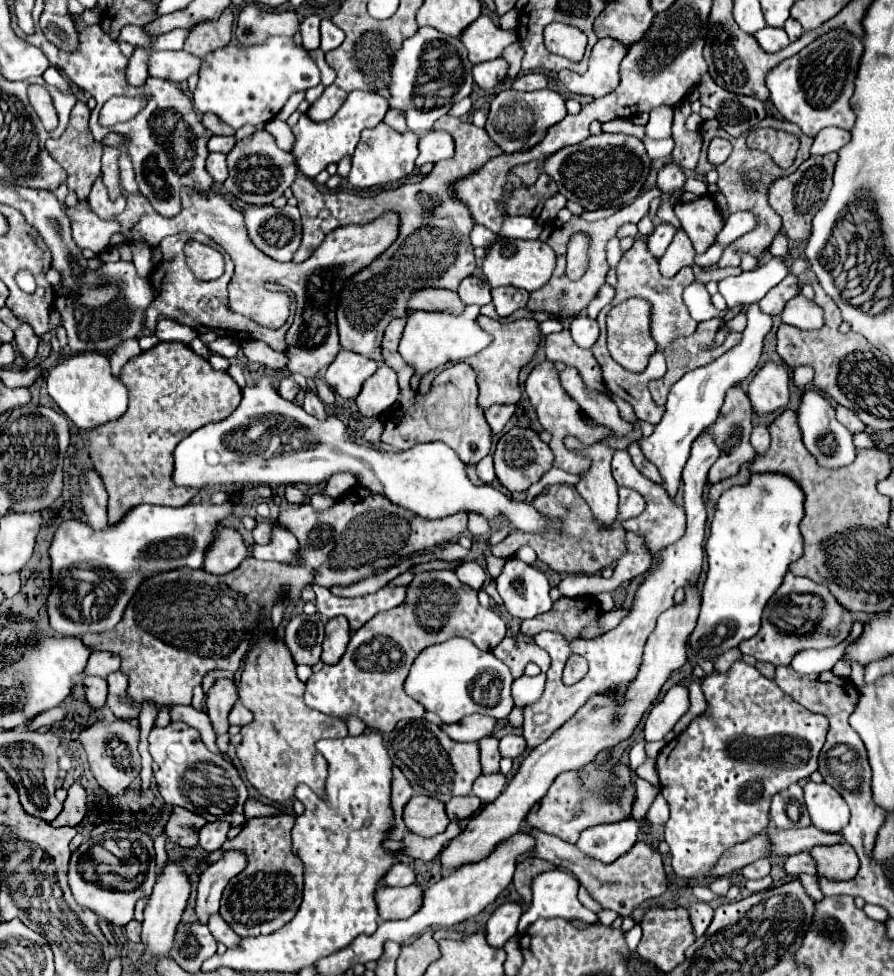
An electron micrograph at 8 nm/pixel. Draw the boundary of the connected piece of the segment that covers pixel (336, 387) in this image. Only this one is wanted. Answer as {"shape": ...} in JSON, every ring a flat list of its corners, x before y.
{"shape":[[340,350,336,360,326,370,326,382,338,396,352,400,360,394,362,384,376,372,376,368,374,360,356,352]]}

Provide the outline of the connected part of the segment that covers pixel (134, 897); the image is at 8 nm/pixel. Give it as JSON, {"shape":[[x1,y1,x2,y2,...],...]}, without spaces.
{"shape":[[80,850,74,852,74,856,70,860,70,874,68,874,70,888,72,888,76,902,80,906,86,906,94,914,102,916,104,920,108,920,114,926,126,926,134,918,132,916,134,904,140,898,148,898,152,886,156,883,157,872,154,857,148,861,144,882,132,892,118,892,118,890,102,888,96,882,86,882,78,870,78,862,80,862]]}

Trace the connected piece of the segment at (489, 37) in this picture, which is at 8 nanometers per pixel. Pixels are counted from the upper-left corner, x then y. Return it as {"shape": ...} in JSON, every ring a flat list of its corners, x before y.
{"shape":[[482,14,472,22,472,26,466,28,460,40,468,48,470,62,480,64,502,56,502,50,514,44,518,40,518,34,514,30,498,28,488,16]]}

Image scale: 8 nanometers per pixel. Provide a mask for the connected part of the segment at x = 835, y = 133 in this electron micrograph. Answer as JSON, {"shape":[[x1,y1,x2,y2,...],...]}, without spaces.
{"shape":[[824,128,814,138,810,154,824,156,824,154,830,154,830,152,838,152,848,142,850,142,850,132,848,130,842,130,842,128]]}

